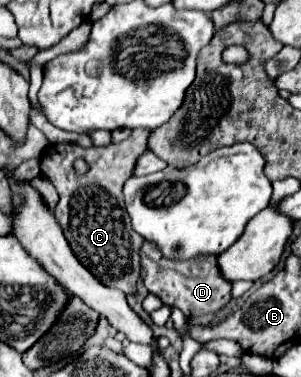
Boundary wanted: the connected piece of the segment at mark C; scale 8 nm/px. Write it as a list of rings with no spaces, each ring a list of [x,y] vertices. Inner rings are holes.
[[[136,129],[126,141],[122,143],[110,143],[110,145],[104,145],[104,147],[96,147],[92,145],[90,149],[82,149],[78,145],[72,145],[72,143],[58,143],[58,145],[50,145],[42,157],[42,163],[40,163],[40,169],[42,169],[42,175],[46,179],[50,179],[58,193],[60,193],[60,203],[58,207],[54,209],[54,215],[58,219],[58,223],[62,225],[62,231],[76,255],[76,259],[102,283],[102,285],[108,285],[112,289],[120,289],[122,293],[126,295],[132,295],[136,293],[136,283],[140,279],[140,269],[142,269],[142,263],[140,263],[140,249],[144,245],[144,239],[132,229],[130,225],[130,217],[124,209],[124,197],[122,197],[122,185],[128,177],[132,177],[132,169],[134,169],[134,163],[136,159],[148,149],[146,145],[146,139],[148,139],[148,129]],[[82,157],[88,161],[90,165],[90,171],[86,175],[76,175],[72,163]]]

